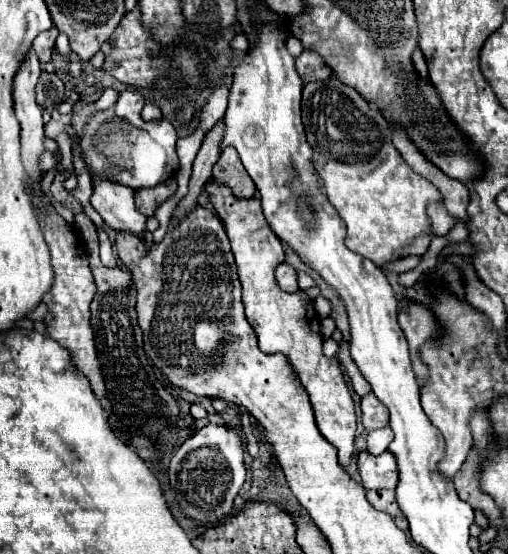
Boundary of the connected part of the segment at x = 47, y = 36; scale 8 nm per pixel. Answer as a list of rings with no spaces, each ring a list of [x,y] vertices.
[[[49,29],[49,31],[43,31],[43,33],[39,33],[39,35],[35,37],[33,49],[35,49],[35,53],[37,53],[37,57],[39,57],[41,63],[51,61],[51,53],[53,53],[53,49],[55,49],[55,39],[57,39],[57,35],[59,35],[57,29]]]

